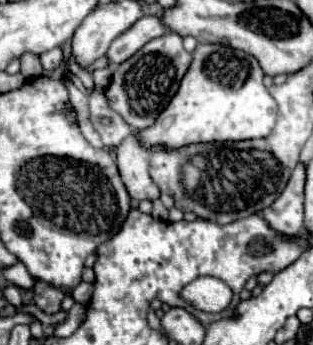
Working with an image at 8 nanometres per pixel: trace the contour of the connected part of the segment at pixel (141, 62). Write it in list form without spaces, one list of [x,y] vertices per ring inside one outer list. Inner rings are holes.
[[[168,32],[160,38],[150,40],[132,58],[122,62],[114,70],[112,82],[106,88],[106,98],[110,108],[114,108],[132,128],[144,130],[152,126],[158,114],[164,110],[164,106],[168,106],[168,102],[174,98],[190,64],[192,64],[192,54],[184,50],[182,38],[178,34]]]

